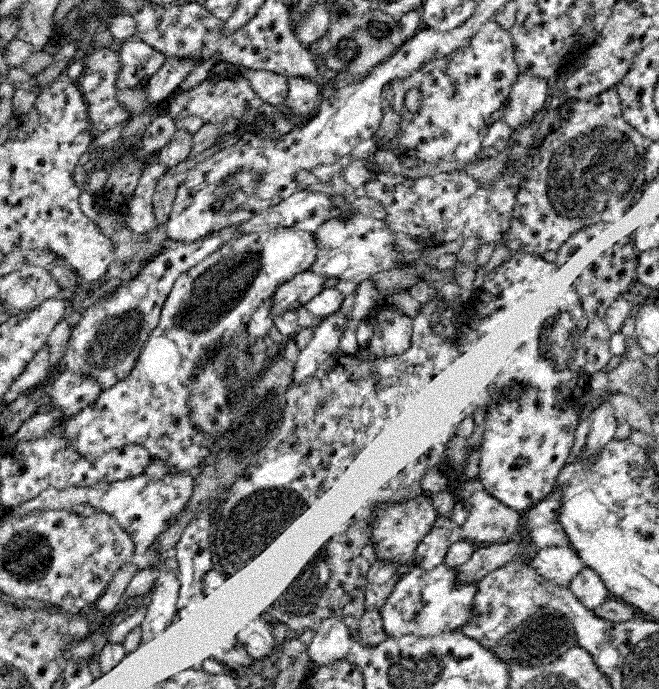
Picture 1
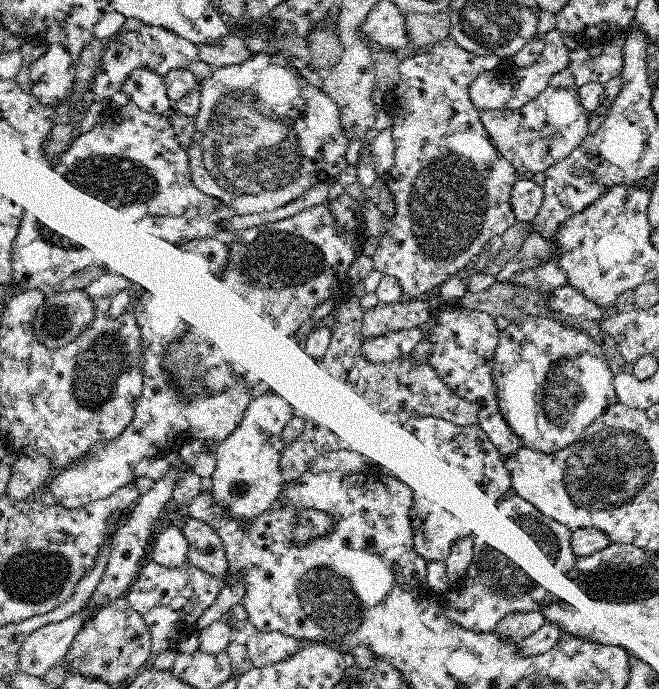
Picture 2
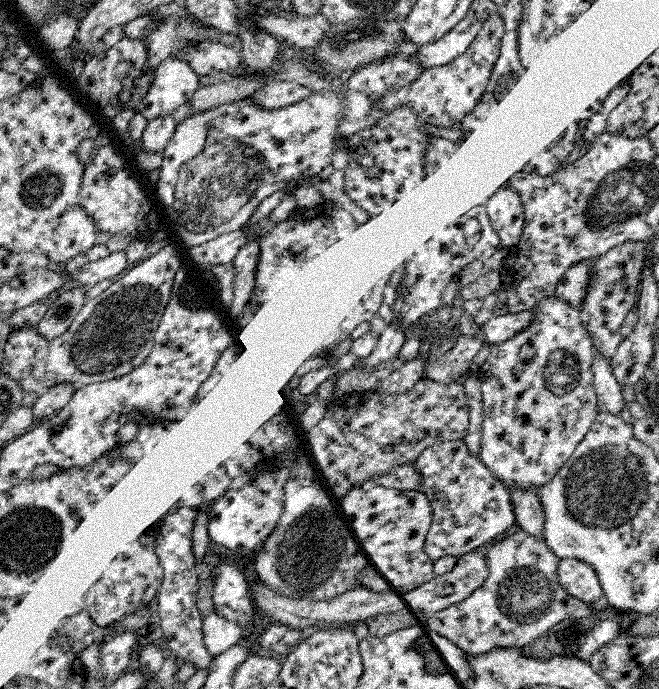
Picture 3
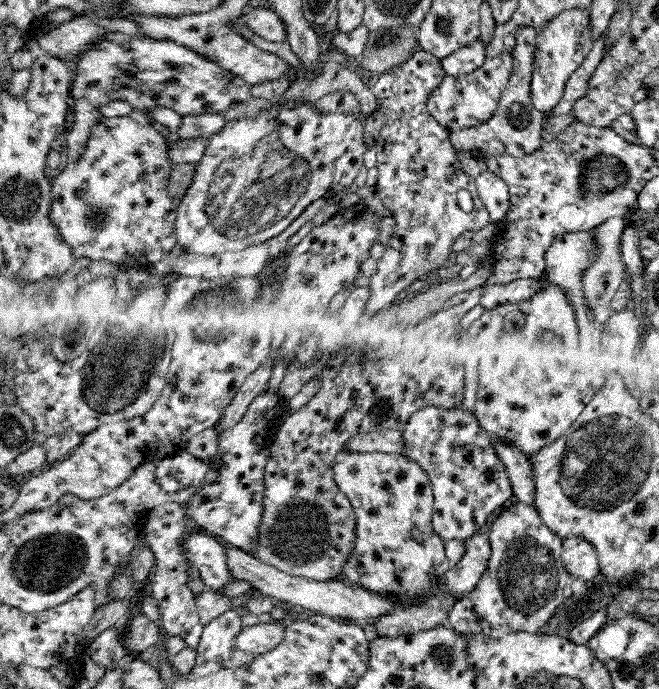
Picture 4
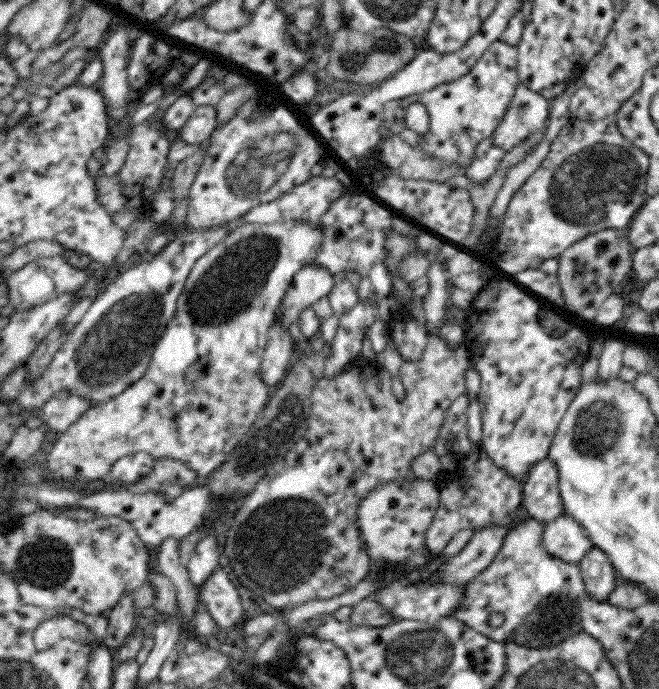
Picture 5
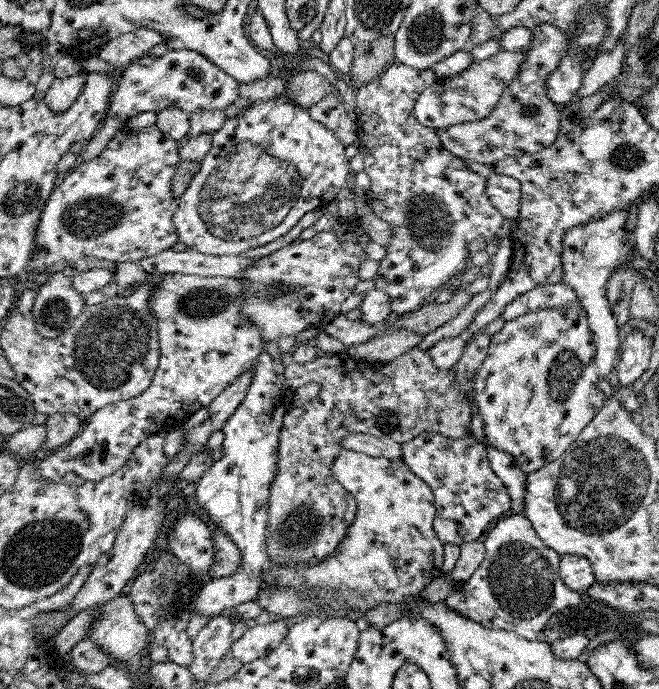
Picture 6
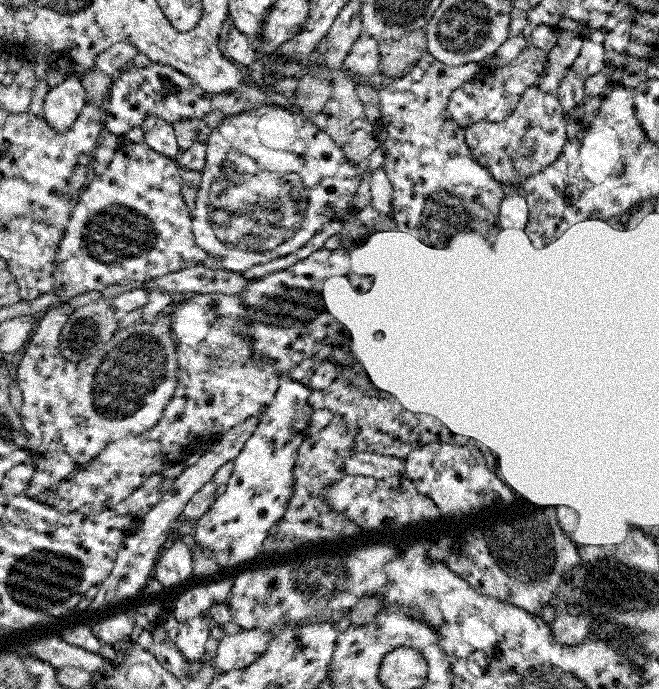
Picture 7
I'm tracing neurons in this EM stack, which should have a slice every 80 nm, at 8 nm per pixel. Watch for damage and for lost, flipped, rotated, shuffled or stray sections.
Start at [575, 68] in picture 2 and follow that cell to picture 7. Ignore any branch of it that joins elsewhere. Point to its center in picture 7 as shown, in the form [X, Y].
[593, 59]

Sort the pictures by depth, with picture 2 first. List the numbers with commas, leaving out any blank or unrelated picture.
2, 7, 6, 4, 3, 5, 1

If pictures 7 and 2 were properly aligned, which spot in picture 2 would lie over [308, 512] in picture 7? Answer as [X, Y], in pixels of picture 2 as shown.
[292, 504]

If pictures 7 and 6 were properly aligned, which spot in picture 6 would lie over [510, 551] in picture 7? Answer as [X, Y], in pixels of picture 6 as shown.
[513, 590]

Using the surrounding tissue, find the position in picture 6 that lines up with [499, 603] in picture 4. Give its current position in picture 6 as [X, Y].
[490, 601]

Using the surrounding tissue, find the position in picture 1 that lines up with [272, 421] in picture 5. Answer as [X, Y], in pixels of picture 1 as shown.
[252, 419]

